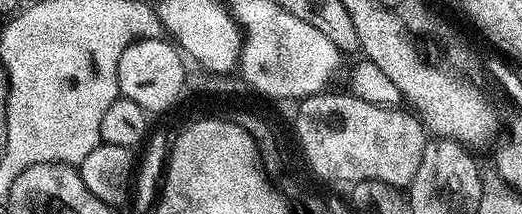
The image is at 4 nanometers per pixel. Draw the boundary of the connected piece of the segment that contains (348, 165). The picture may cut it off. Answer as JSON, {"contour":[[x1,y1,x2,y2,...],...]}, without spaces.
{"contour":[[333,90,309,97,305,106,299,108,300,131,313,166,322,175,358,178,359,181,383,181,398,189,408,188,409,182,415,177,415,169,419,169,419,161,423,161,423,149,427,142,425,124,416,114,408,115,404,109,381,107,379,104,363,101,352,93,340,95]]}

